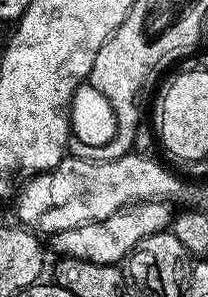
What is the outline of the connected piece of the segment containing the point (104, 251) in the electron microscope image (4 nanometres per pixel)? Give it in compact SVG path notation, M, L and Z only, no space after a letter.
M159 199L142 201L141 203L129 203L120 211L115 211L110 217L102 221L87 223L74 229L60 231L57 235L51 236L50 247L57 252L60 257L74 257L82 261L94 261L95 263L119 264L127 260L128 255L148 235L153 235L159 231L169 230L174 218L174 211L171 211L167 202Z

